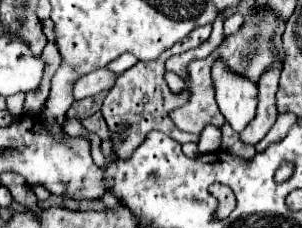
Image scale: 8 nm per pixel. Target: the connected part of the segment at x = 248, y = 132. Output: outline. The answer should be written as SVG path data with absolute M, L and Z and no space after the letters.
M276 63L274 69L264 73L264 77L258 83L258 111L256 111L256 117L254 117L252 125L248 125L248 129L244 129L244 133L240 133L240 141L244 145L256 145L258 141L262 141L264 135L268 133L268 129L274 125L274 121L278 117L276 89L278 89L280 69L282 69L280 63Z

